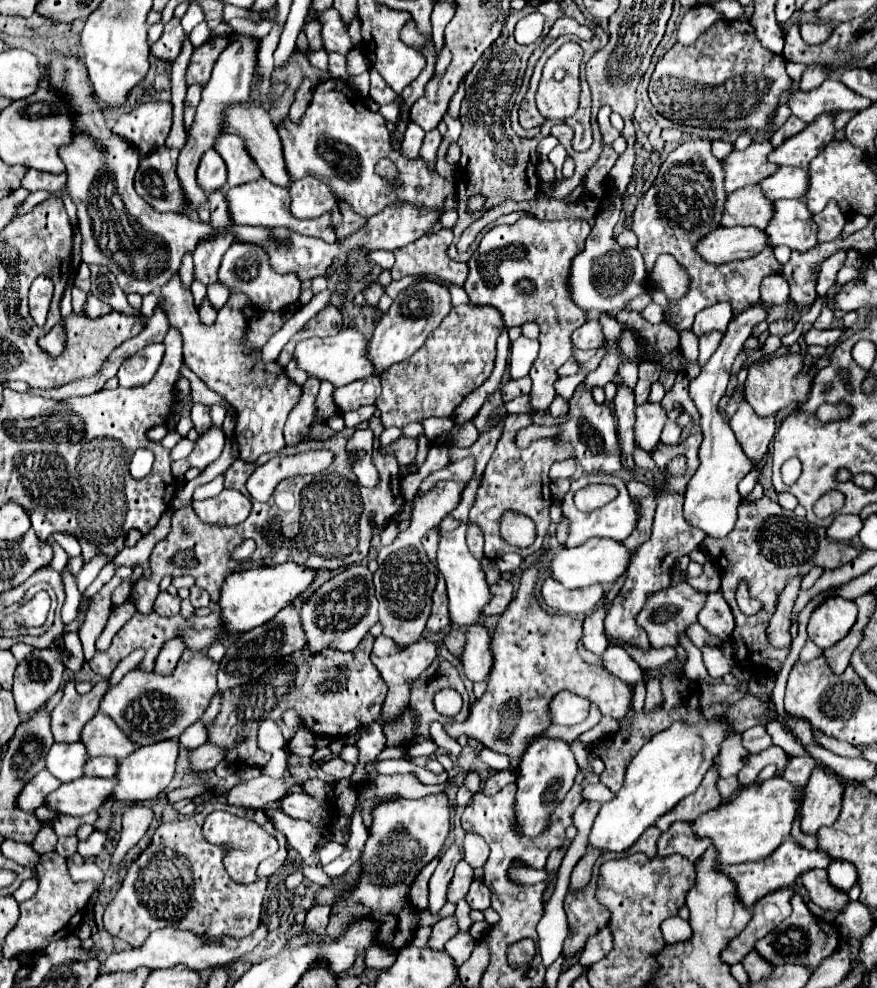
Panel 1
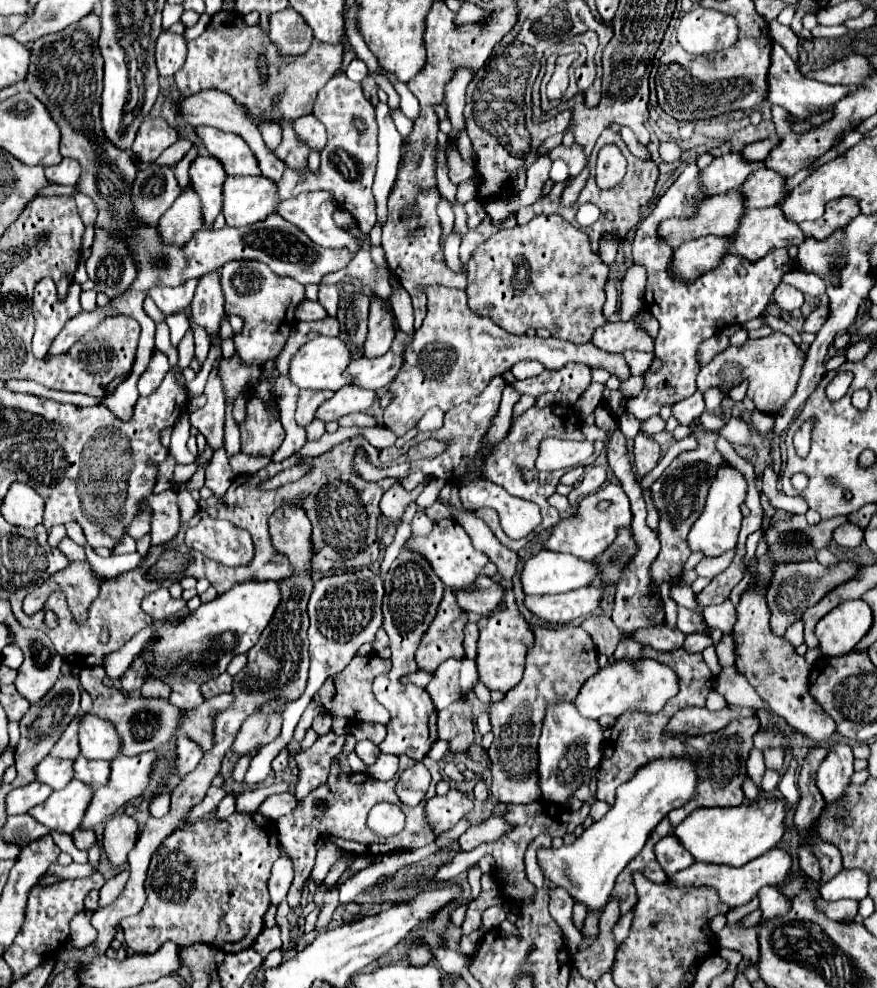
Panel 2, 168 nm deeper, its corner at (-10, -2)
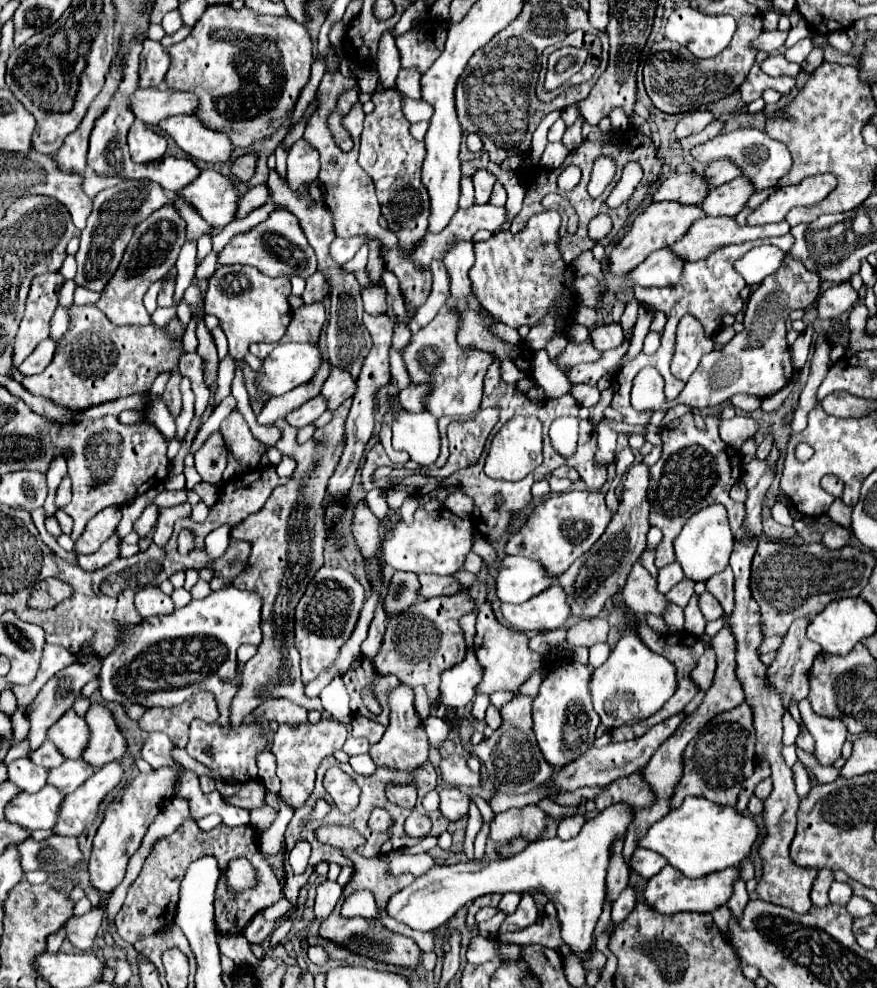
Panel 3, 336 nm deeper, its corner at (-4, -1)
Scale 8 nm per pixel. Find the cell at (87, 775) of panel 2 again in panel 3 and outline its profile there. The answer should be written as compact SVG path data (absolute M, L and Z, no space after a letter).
M68 759L64 761L64 765L50 769L48 771L48 783L54 785L60 793L72 793L74 789L78 789L96 769L92 769L92 765L84 765L84 761L76 759Z

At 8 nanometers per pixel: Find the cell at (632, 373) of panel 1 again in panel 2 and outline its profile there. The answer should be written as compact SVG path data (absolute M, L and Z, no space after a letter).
M610 278L606 282L606 304L604 304L604 318L610 318L618 310L618 290L616 282Z

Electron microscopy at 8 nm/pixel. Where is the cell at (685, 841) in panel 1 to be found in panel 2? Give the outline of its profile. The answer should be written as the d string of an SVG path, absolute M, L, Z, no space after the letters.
M674 834L664 836L664 838L656 844L654 852L656 852L656 858L658 858L660 866L664 868L664 872L666 872L668 876L674 876L676 872L686 870L686 868L690 868L692 864L696 864L696 860L692 858L692 854L682 846L682 842L678 842L678 838L676 838Z

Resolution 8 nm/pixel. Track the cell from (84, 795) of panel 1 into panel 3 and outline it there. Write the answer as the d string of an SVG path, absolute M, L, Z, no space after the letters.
M44 785L38 793L18 793L4 809L4 819L16 823L26 831L52 829L56 821L56 809L64 795L52 785Z

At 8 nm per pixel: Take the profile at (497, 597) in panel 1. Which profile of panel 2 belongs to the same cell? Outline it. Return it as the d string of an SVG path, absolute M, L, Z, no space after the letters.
M488 576L478 578L478 594L456 594L458 604L466 612L474 612L478 616L488 616L498 610L504 598L504 588Z

